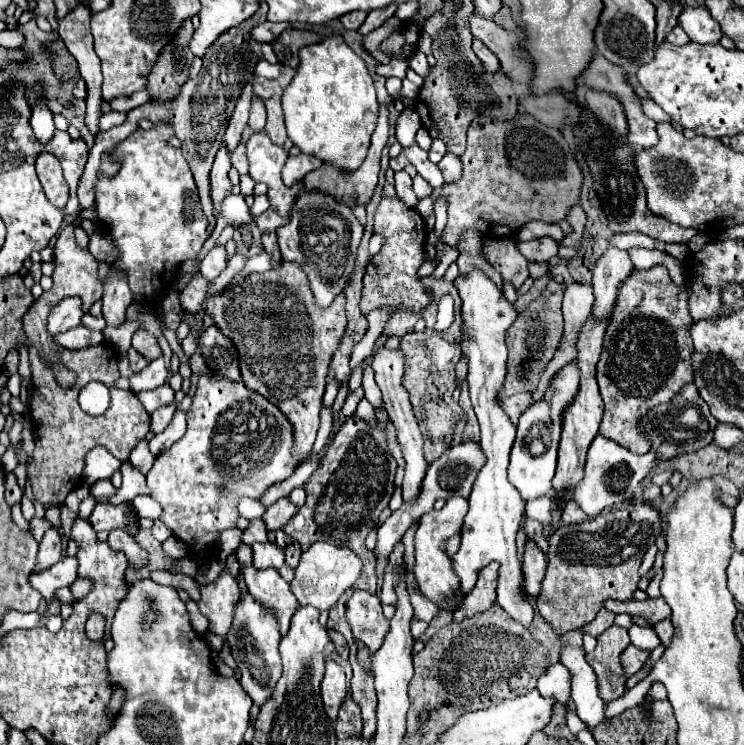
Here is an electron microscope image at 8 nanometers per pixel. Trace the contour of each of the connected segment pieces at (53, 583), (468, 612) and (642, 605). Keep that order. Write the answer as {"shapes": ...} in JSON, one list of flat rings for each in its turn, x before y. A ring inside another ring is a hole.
{"shapes":[[[66,558,60,560,58,564,54,564,52,568,40,572,40,574,32,574,30,576,30,584,46,598,50,600,56,590,70,586,76,580,76,570,78,570,78,560,74,558]],[[490,562,486,568,480,570,478,582,472,592,464,596,460,608,454,610,454,622,474,616,476,612,488,610,496,602,496,586,498,586,498,568,500,564]],[[650,598,644,602,638,600,628,600,628,602,620,602,620,600,606,600,604,608,614,612,614,614,630,614,630,616,642,616,650,626,656,626,658,622,662,622,664,618,672,616,670,606,666,604,666,600,660,598]]]}

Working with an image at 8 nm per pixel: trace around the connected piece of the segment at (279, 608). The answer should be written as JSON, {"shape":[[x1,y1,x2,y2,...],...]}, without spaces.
{"shape":[[254,566,244,568,244,578,248,584,250,596,264,608,272,610,282,636,288,634,290,628,290,618,298,608,298,600,290,592,290,584,282,580,278,570,268,568,268,570,256,570]]}

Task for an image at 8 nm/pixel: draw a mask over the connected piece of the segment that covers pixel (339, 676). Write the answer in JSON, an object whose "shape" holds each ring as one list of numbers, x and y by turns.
{"shape":[[326,660,326,674,322,680,322,700,324,700,324,710,330,720,336,720,338,708,342,700,346,698,346,676,340,664,334,660]]}

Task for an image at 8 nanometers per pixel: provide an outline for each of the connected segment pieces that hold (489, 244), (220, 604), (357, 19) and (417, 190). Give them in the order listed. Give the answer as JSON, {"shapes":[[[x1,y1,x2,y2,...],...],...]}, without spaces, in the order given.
{"shapes":[[[484,240,484,254,490,260,490,264,502,274,502,278,512,282,516,288,520,288,528,278,528,262,518,252,512,240]],[[222,572,218,580,212,584,202,586,202,598,198,602,202,614,210,620,210,632,218,636,226,636,234,622,234,610,240,600,238,582,228,574]],[[348,12,348,14,344,14,344,16,340,18,340,22,344,24,346,30,358,30,358,28,362,26,364,18,366,18,364,12]],[[416,174,416,176,414,176,414,184,412,184,412,186,414,186,414,194,416,194,418,198,430,196,430,192,432,192,432,186,430,186,428,182,424,182,420,174]]]}

